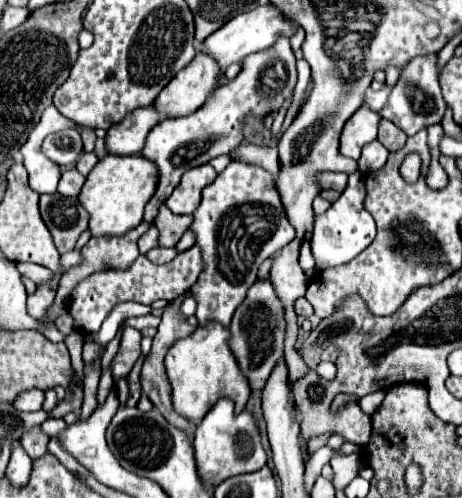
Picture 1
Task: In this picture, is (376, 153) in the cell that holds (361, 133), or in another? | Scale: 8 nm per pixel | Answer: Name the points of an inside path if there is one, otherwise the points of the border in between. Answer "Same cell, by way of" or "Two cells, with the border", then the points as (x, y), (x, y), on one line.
Two cells, with the border (357, 161), (360, 159), (362, 148), (366, 144), (368, 144), (368, 142), (372, 142), (372, 140), (377, 139)

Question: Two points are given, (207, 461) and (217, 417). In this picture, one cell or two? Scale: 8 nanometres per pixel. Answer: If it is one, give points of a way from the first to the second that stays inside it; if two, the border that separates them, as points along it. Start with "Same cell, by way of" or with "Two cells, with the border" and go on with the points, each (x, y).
Same cell, by way of (210, 443)

